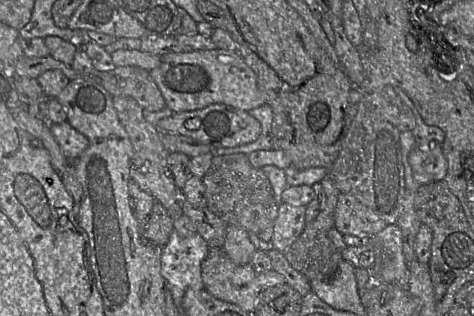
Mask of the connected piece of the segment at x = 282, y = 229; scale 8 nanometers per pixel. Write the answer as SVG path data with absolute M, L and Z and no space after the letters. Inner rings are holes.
M280 202L270 246L280 252L285 252L304 227L305 206Z

